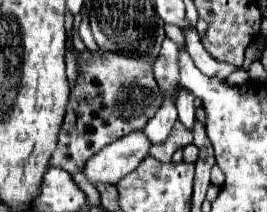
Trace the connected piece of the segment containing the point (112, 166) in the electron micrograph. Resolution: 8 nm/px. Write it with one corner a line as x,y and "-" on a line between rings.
142,130
130,132
92,156
84,168
84,174
94,184
118,184
118,180
138,168
138,164
148,156
148,150
150,140
146,140
146,134
142,134

